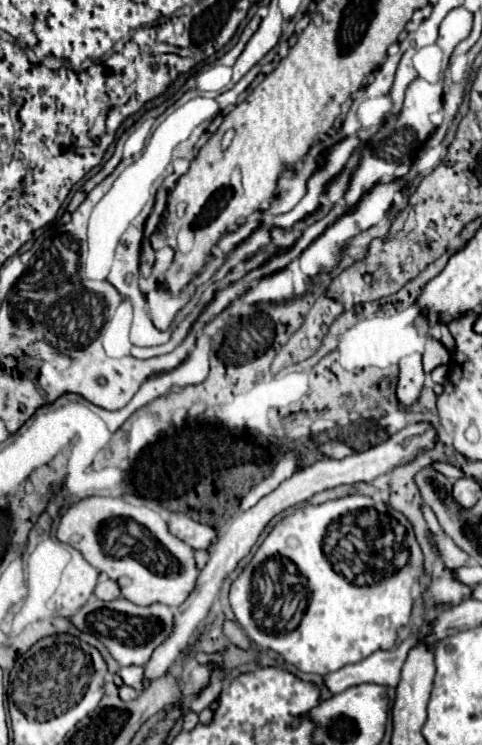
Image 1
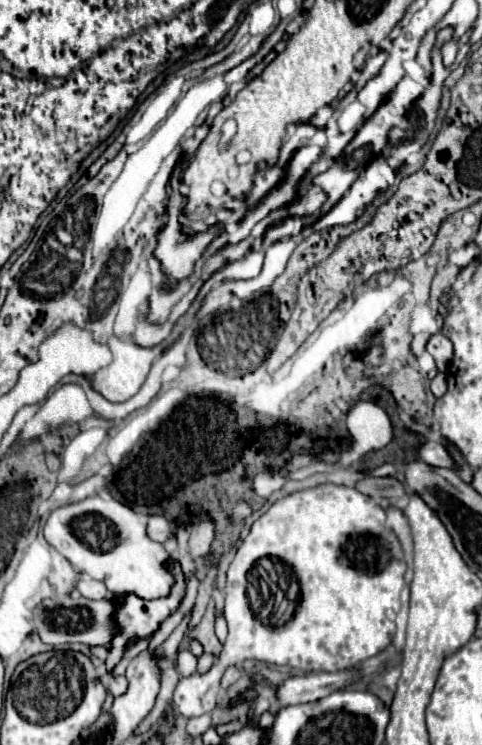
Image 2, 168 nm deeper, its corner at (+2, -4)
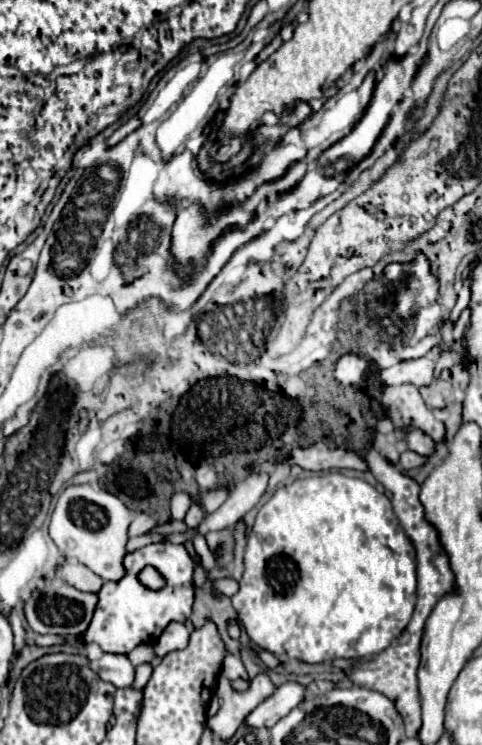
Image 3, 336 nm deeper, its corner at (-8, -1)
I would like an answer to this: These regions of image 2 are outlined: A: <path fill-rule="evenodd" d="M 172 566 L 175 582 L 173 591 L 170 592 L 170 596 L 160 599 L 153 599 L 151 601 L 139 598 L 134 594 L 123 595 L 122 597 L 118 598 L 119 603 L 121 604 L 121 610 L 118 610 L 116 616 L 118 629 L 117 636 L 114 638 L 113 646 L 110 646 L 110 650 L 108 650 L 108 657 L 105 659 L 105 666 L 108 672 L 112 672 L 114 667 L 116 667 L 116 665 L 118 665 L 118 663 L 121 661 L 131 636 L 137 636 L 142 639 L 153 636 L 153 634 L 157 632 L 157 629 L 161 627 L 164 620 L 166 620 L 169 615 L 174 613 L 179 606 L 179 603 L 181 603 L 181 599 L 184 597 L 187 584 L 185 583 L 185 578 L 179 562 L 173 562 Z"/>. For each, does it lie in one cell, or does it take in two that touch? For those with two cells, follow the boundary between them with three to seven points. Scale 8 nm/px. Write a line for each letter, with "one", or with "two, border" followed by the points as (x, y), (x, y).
A: one

